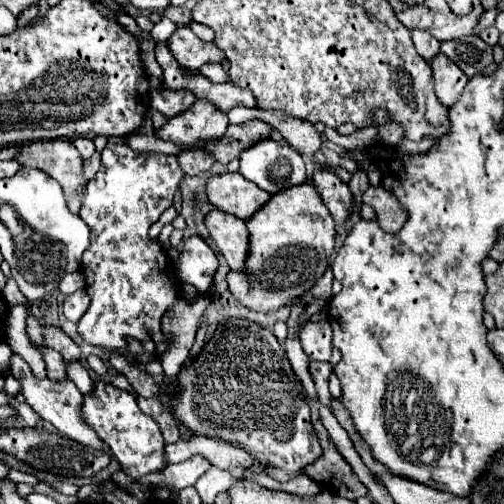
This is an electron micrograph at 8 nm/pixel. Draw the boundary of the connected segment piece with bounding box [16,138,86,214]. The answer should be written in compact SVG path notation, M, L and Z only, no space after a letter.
M70 140L54 142L28 142L22 146L20 156L16 158L22 166L38 168L52 176L64 190L66 204L72 214L80 212L82 194L84 194L84 158Z

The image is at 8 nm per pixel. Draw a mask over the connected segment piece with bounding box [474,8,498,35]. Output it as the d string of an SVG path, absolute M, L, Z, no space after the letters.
M497 8L484 11L479 19L476 28L474 29L474 35L479 35L480 32L482 32L484 29L493 26L495 24L497 14Z

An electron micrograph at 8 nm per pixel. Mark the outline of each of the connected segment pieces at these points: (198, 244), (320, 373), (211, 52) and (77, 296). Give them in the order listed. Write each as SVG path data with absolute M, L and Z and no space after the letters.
M190 236L188 240L184 240L182 252L174 266L176 276L182 284L194 284L200 294L206 294L208 286L214 280L218 258L200 236Z
M310 362L310 374L316 382L316 392L318 398L324 406L330 406L330 390L328 390L328 376L332 372L330 362Z
M176 28L168 40L168 50L180 66L198 70L206 62L222 62L224 54L214 42L200 40L190 28Z
M78 290L70 296L66 296L66 302L64 302L64 316L70 320L70 322L78 322L78 318L82 318L82 314L88 310L88 304L90 304L90 298L84 290Z

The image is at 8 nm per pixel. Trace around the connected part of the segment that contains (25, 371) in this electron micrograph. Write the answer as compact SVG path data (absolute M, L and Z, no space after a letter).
M12 354L10 358L10 374L20 382L22 390L20 394L26 398L26 402L32 406L32 410L46 422L50 422L62 436L70 438L70 440L76 440L84 446L90 446L90 448L98 448L102 450L104 448L104 442L94 434L92 428L88 428L82 420L80 420L80 406L82 406L82 392L76 388L76 384L72 384L68 378L64 380L38 380L34 374L30 374L30 366L22 360L20 354Z

